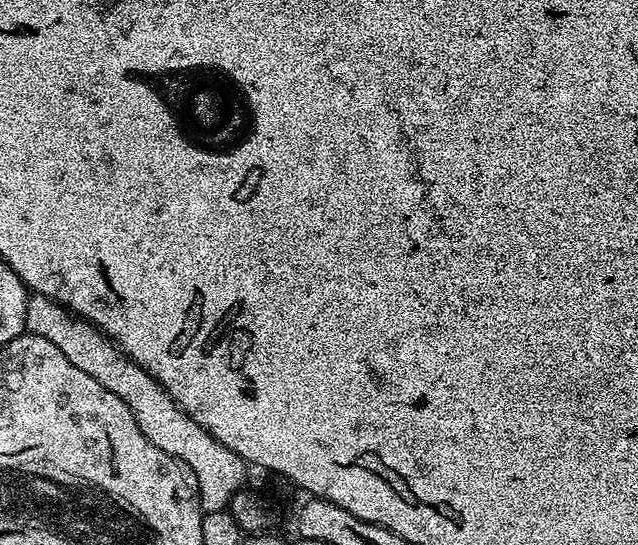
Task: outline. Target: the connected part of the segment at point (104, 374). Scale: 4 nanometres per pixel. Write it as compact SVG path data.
M33 294L27 302L25 332L31 336L47 338L47 342L55 342L55 346L59 346L59 350L67 354L67 359L79 366L79 370L91 374L91 378L95 378L99 386L111 390L115 398L123 398L123 402L127 402L131 414L135 414L135 422L139 422L139 430L147 434L147 442L159 446L163 454L171 454L171 458L186 464L191 474L195 474L195 482L201 495L202 513L226 511L234 494L246 487L245 460L239 458L239 454L227 450L223 442L219 442L208 430L193 421L152 374L130 360L94 324L74 316L69 309L51 298Z

